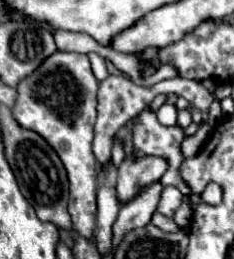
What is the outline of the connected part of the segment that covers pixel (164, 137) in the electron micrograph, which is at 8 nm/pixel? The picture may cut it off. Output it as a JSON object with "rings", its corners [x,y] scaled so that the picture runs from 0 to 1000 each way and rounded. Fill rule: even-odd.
{"rings":[[[620,421],[585,459],[577,459],[577,498],[568,498],[568,591],[560,606],[628,606],[628,598],[662,598],[662,606],[697,606],[722,629],[722,653],[697,676],[697,714],[739,714],[756,722],[774,745],[808,753],[816,792],[842,792],[842,753],[825,753],[799,722],[799,707],[782,707],[782,691],[765,691],[765,629],[791,622],[782,591],[774,591],[774,552],[791,537],[782,498],[756,479],[709,490],[688,483],[662,452],[654,429]]]}

